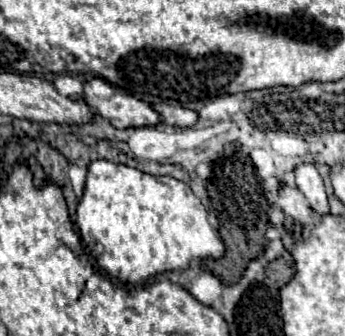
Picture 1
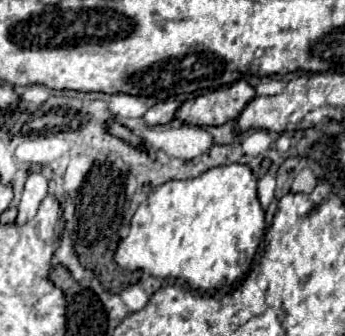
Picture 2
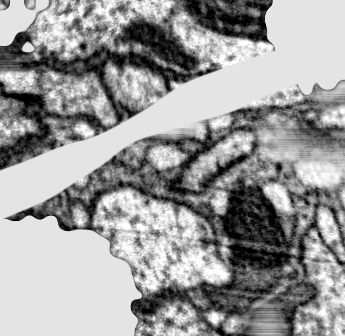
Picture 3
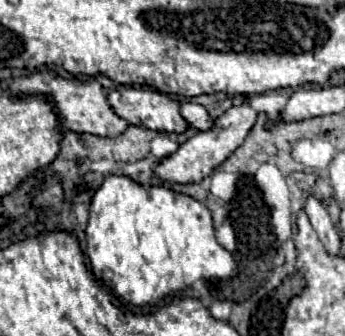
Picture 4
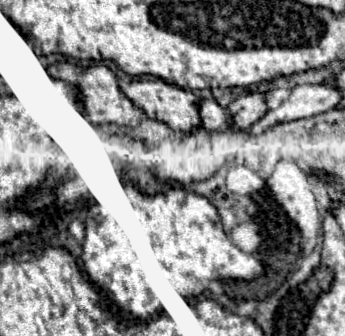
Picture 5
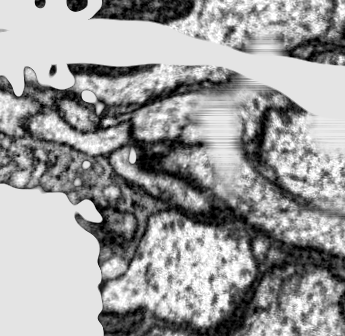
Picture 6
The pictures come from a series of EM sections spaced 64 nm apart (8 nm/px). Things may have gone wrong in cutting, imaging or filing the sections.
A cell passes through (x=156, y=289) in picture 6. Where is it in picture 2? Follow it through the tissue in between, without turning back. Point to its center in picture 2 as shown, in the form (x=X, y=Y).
(x=205, y=231)

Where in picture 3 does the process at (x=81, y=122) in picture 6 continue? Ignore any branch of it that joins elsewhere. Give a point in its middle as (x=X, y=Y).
(x=196, y=176)

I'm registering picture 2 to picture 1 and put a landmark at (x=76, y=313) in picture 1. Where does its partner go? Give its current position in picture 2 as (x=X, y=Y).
(x=267, y=316)

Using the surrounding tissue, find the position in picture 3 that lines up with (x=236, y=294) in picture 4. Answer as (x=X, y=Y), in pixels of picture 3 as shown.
(x=238, y=308)

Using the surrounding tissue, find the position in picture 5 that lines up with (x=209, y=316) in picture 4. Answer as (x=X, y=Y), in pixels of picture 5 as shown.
(x=224, y=310)

